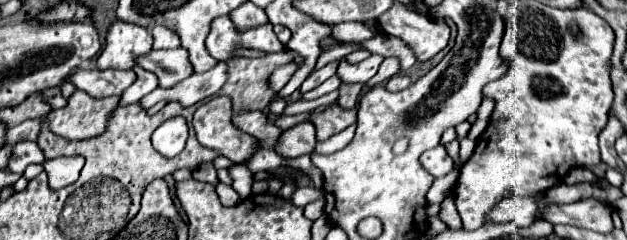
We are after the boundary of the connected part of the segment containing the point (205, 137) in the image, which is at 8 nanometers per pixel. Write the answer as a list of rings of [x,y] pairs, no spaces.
[[[214,97],[196,109],[192,125],[202,146],[217,150],[235,163],[246,163],[258,153],[258,141],[238,131],[230,121],[230,113],[230,97]]]

